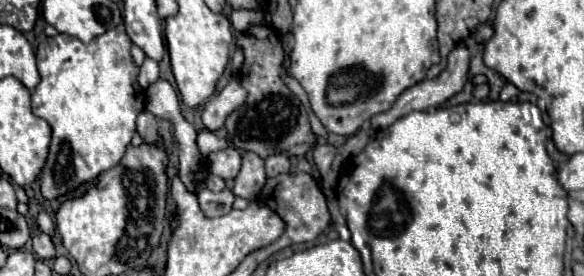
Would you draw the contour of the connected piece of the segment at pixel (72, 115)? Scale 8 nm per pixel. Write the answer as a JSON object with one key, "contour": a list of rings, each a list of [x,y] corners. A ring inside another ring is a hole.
{"contour":[[[124,25],[98,35],[90,43],[82,43],[72,35],[58,33],[56,37],[48,37],[38,45],[38,71],[42,81],[32,93],[32,113],[42,117],[52,127],[52,141],[48,159],[40,171],[40,193],[46,201],[54,201],[62,195],[72,193],[84,183],[96,179],[96,175],[116,167],[124,157],[126,147],[130,145],[132,135],[136,133],[136,117],[144,109],[146,93],[138,85],[138,67],[132,63],[130,57],[132,41],[128,39]]]}

